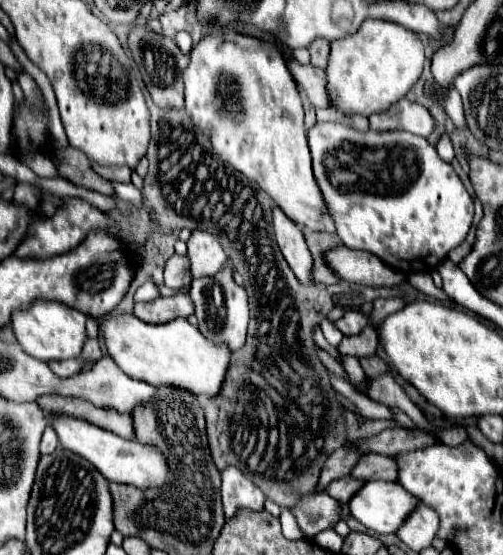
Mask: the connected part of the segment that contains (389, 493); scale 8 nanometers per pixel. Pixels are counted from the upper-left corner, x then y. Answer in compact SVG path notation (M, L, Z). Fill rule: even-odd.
M367 482L349 500L349 512L377 534L393 534L417 502L419 500L397 482Z

